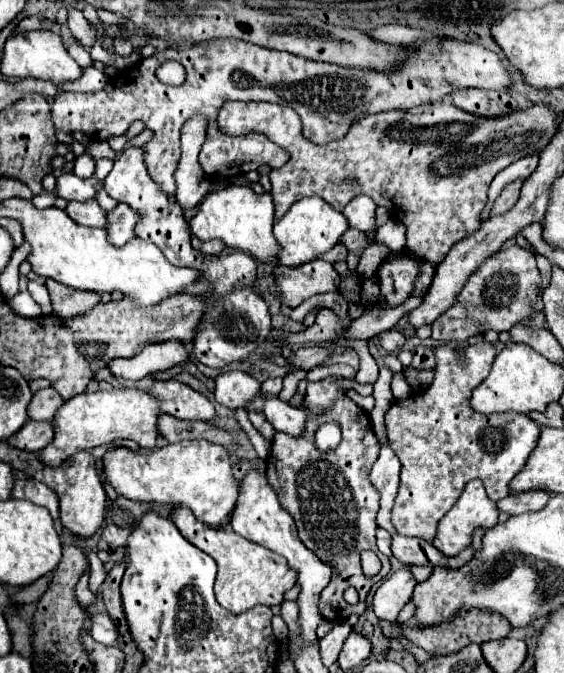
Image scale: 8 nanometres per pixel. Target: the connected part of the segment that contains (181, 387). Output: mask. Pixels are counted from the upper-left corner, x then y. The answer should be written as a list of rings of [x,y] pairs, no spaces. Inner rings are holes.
[[[153,381],[149,393],[159,399],[163,413],[177,419],[211,421],[215,417],[215,409],[209,399],[181,381]]]

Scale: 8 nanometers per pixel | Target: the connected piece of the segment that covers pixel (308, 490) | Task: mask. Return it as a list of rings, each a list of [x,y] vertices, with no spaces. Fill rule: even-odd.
[[[347,395],[339,397],[339,401],[335,403],[333,409],[325,411],[323,415],[307,415],[307,429],[301,437],[291,437],[287,433],[277,433],[273,439],[273,447],[271,453],[267,457],[267,481],[269,485],[275,489],[279,503],[283,503],[283,509],[287,509],[287,513],[291,513],[291,517],[295,519],[295,525],[299,529],[299,539],[303,541],[303,545],[307,549],[311,549],[323,563],[331,565],[333,571],[331,573],[331,581],[329,585],[323,589],[321,599],[319,599],[319,611],[323,613],[323,619],[339,623],[339,621],[347,621],[351,615],[363,615],[367,609],[367,595],[371,591],[373,585],[377,585],[391,569],[389,559],[381,553],[377,553],[377,545],[375,545],[375,531],[377,531],[377,523],[375,523],[375,515],[379,509],[379,491],[371,485],[369,481],[369,473],[373,463],[379,457],[379,441],[375,437],[375,433],[371,431],[371,421],[369,415],[357,407]],[[323,423],[337,423],[341,427],[341,443],[337,449],[333,451],[319,451],[315,445],[315,431],[323,425]],[[371,549],[377,553],[377,557],[381,559],[383,567],[375,577],[365,577],[361,571],[361,561],[359,561],[359,553]],[[347,587],[357,587],[359,593],[359,603],[357,605],[349,605],[343,599],[343,591]]]

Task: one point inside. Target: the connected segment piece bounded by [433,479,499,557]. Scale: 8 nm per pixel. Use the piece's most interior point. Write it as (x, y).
(473, 509)

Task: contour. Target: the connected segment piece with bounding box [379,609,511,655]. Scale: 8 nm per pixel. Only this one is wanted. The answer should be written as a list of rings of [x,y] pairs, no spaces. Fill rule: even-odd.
[[[467,609],[467,611],[459,611],[455,615],[455,619],[439,623],[435,627],[407,627],[407,625],[399,625],[399,623],[389,623],[389,621],[379,621],[381,631],[387,639],[393,639],[397,635],[405,637],[407,641],[411,641],[413,645],[417,645],[419,649],[425,649],[427,653],[435,653],[435,655],[447,655],[447,653],[455,653],[461,651],[465,645],[469,643],[485,643],[485,641],[493,641],[493,639],[503,639],[507,637],[507,633],[511,631],[511,625],[505,621],[505,617],[501,617],[499,613],[491,613],[487,609]]]

